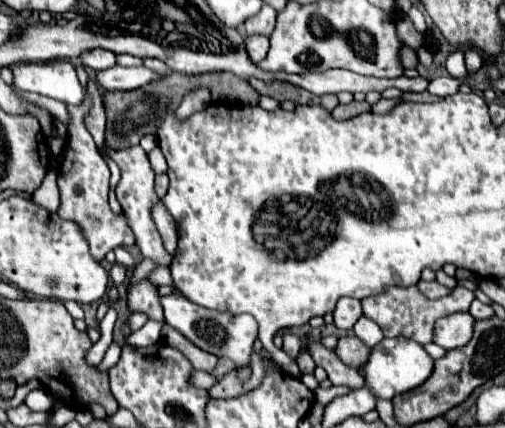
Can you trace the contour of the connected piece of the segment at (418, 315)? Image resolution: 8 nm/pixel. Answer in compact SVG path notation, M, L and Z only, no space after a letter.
M387 287L381 295L371 295L361 299L363 305L363 315L369 317L371 321L375 321L385 337L411 337L421 345L427 345L433 341L433 329L435 329L435 321L439 317L451 315L455 311L467 311L471 301L475 299L473 291L465 289L465 287L455 287L449 295L441 297L441 299L427 299L425 295L421 295L421 291L417 287Z

